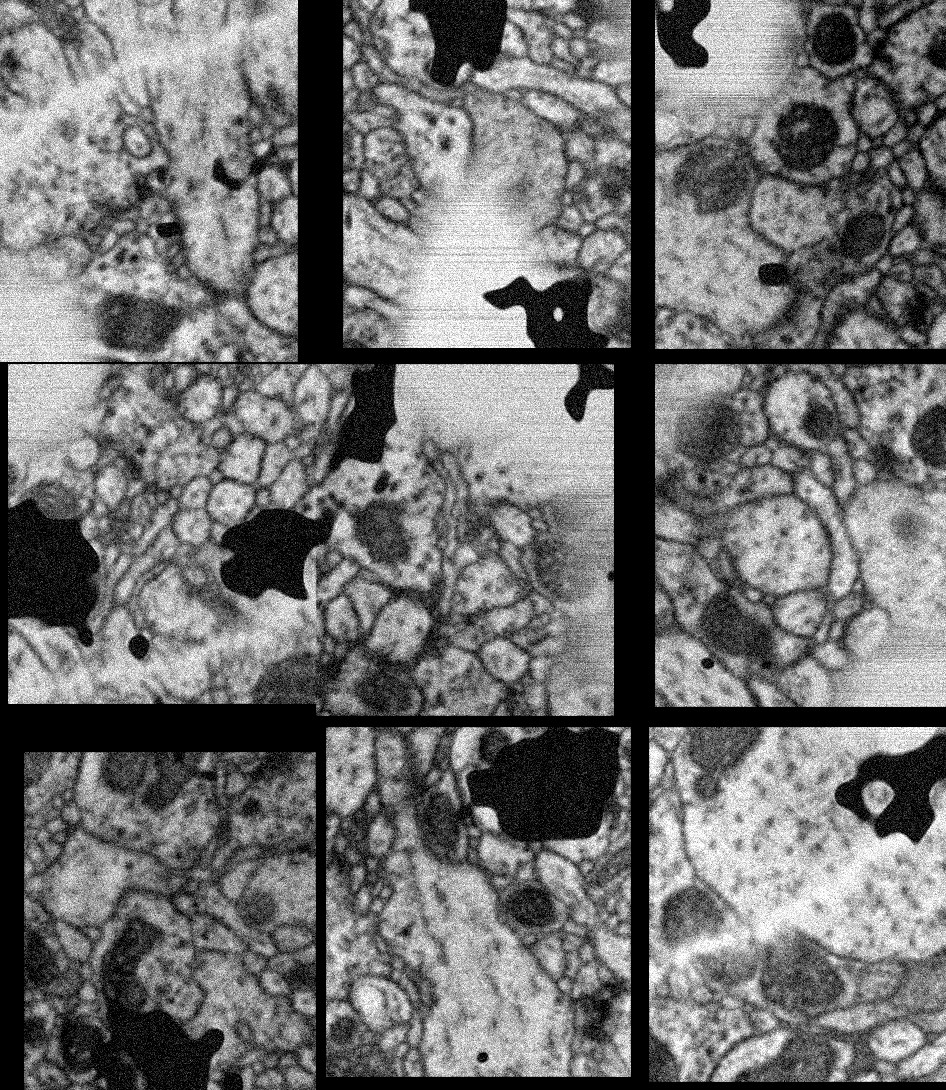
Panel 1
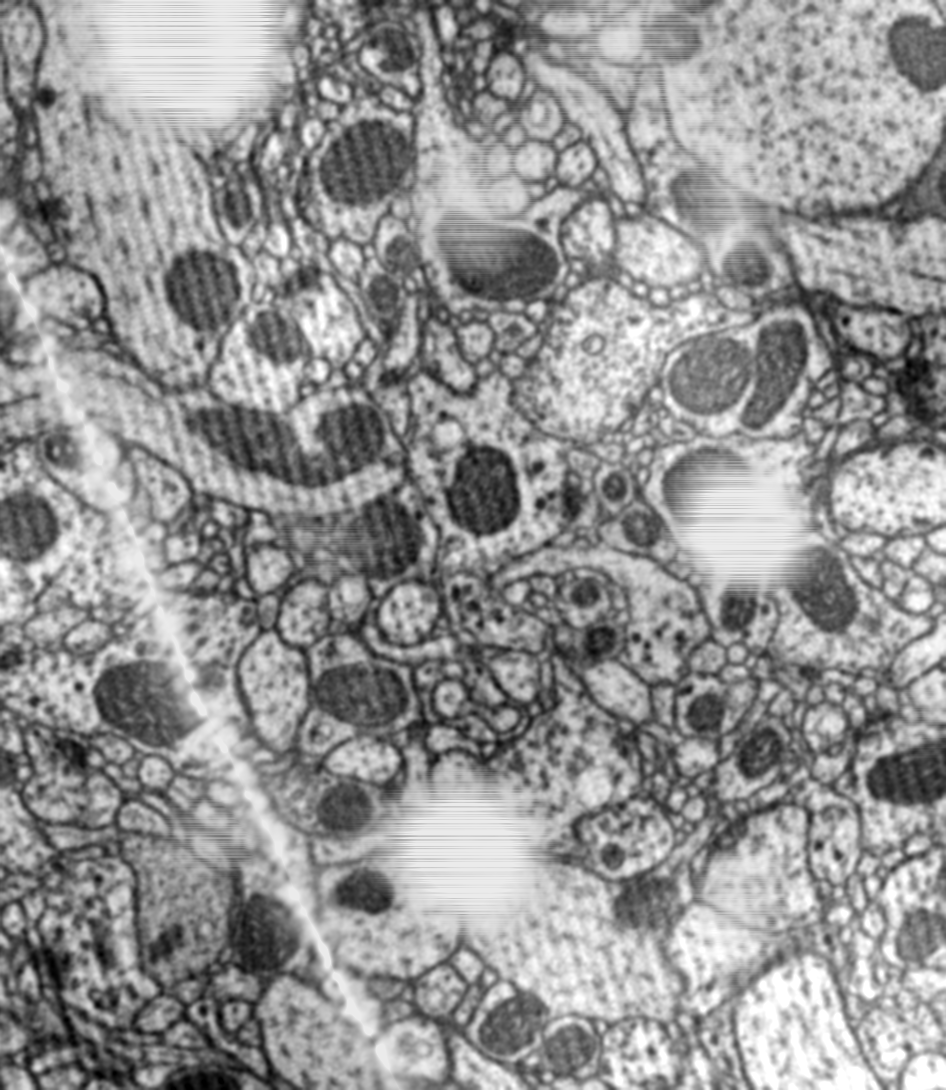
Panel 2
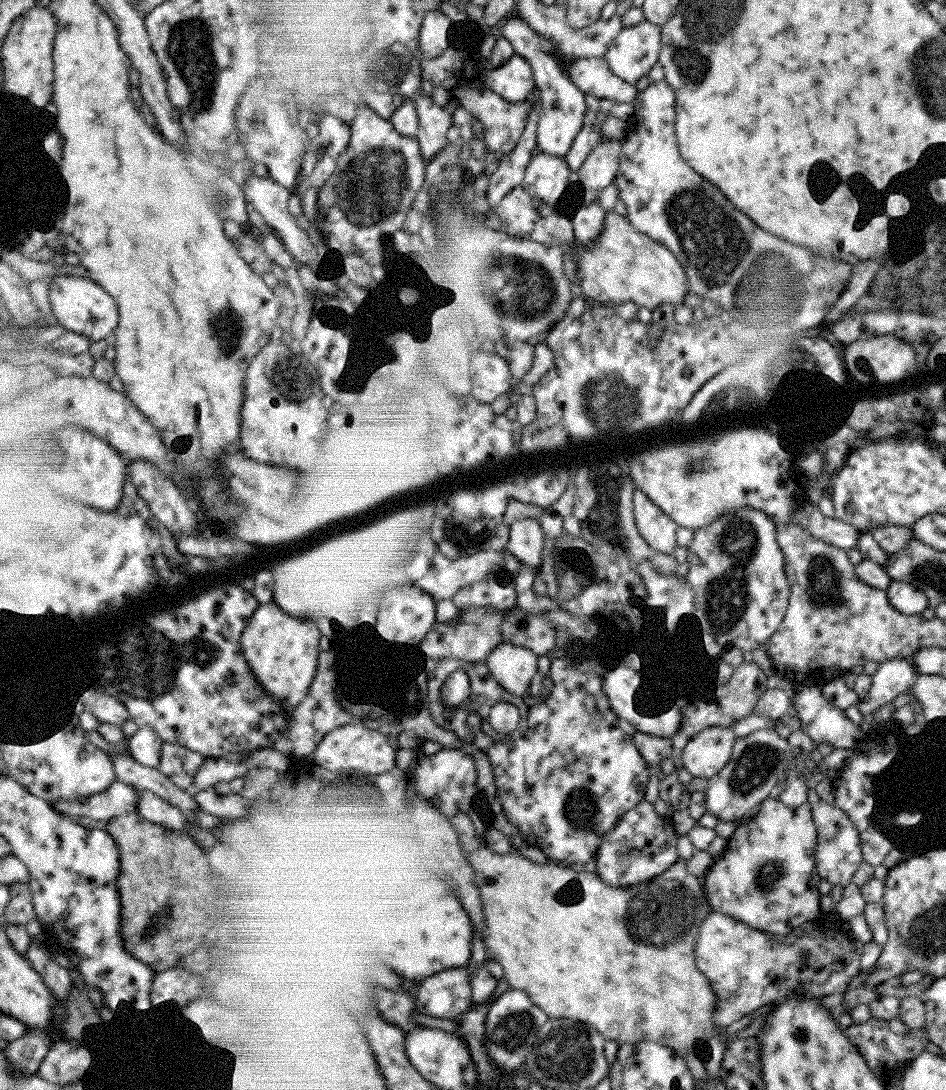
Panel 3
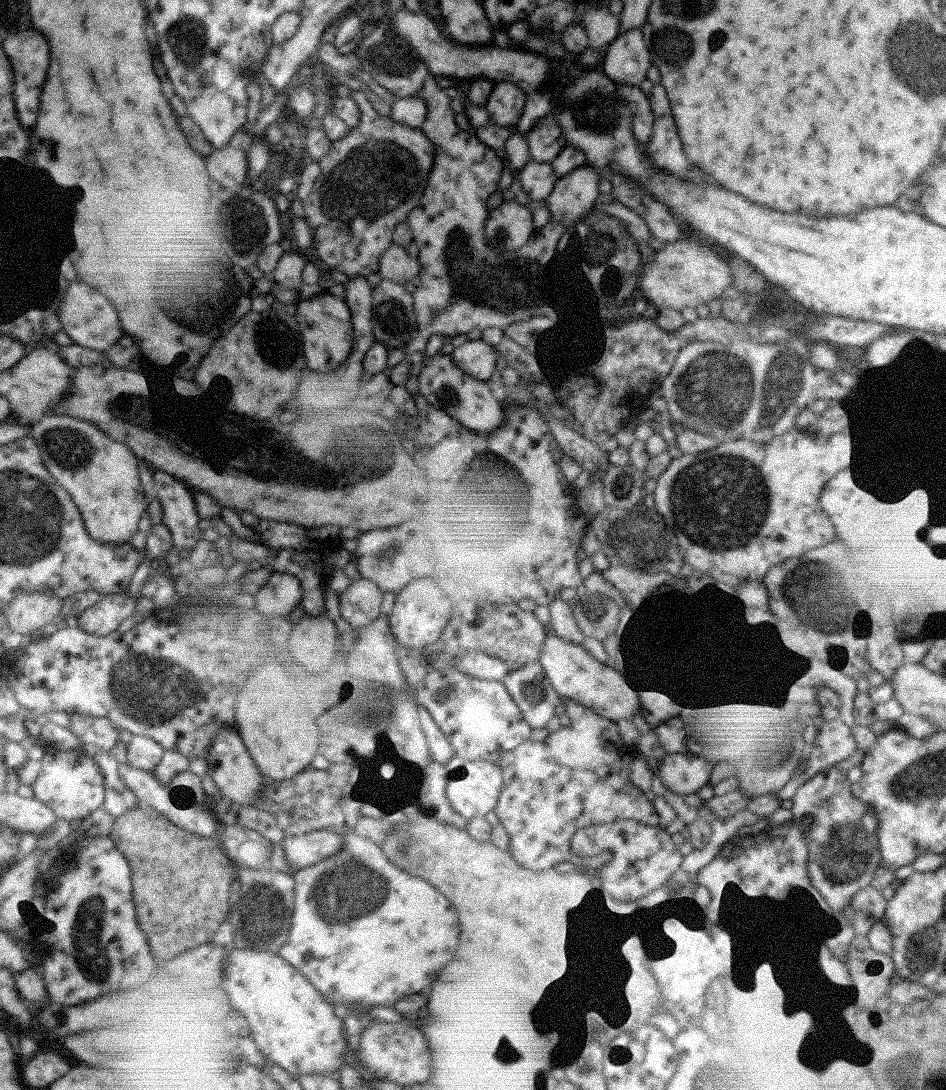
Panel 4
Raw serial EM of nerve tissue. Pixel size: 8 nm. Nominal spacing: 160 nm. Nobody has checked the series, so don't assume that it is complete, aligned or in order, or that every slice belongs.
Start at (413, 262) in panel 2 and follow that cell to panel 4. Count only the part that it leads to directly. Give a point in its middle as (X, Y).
(397, 264)

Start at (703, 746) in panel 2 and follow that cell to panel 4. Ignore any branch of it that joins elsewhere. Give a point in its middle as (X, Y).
(682, 773)

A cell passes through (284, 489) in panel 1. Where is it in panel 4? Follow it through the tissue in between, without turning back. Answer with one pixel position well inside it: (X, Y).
(575, 193)

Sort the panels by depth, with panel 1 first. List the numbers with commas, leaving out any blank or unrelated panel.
1, 3, 2, 4

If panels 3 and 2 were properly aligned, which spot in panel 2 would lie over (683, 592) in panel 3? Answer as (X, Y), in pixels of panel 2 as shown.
(684, 603)

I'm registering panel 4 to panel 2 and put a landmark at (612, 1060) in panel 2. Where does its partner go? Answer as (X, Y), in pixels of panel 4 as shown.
(618, 1072)

